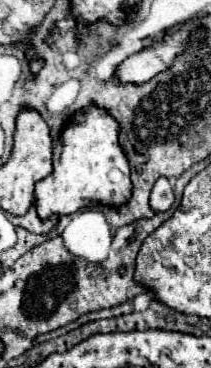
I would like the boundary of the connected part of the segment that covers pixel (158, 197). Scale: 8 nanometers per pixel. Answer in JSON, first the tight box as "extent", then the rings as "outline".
{"extent":[149,177,175,213],"outline":[[[159,177],[151,189],[151,197],[149,197],[149,205],[153,207],[155,213],[159,211],[167,211],[175,201],[175,195],[173,195],[173,187],[169,183],[167,177]]]}

